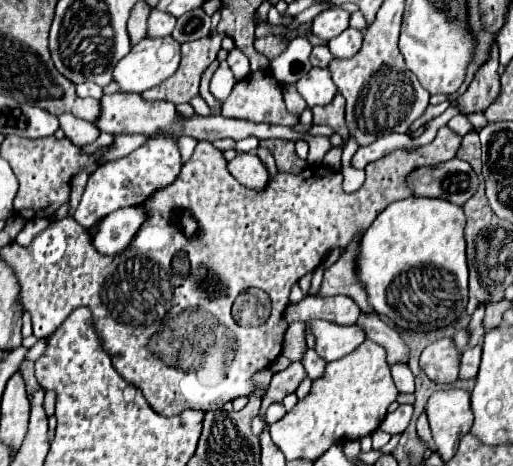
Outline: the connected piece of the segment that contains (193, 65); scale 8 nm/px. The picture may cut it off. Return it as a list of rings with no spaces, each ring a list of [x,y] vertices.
[[[213,34],[201,40],[185,42],[181,46],[181,64],[177,72],[169,80],[161,82],[155,90],[143,92],[143,98],[145,100],[167,100],[173,104],[189,102],[193,96],[199,94],[201,74],[217,58],[221,40],[223,36]]]

